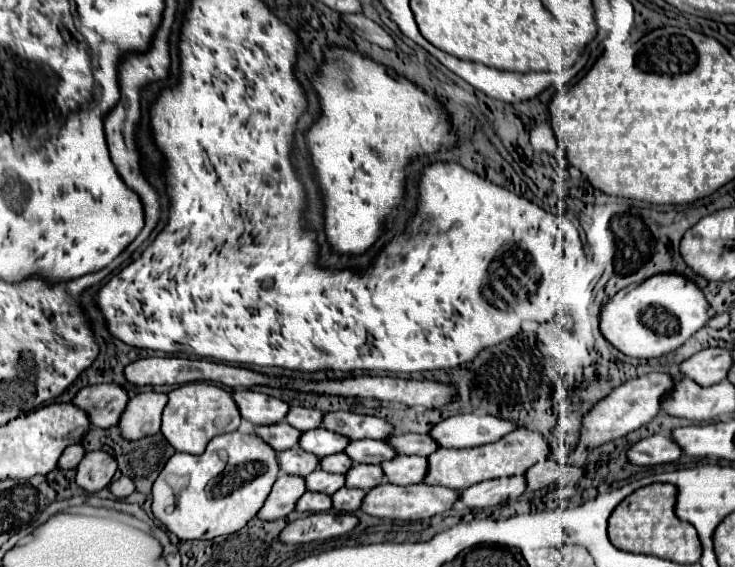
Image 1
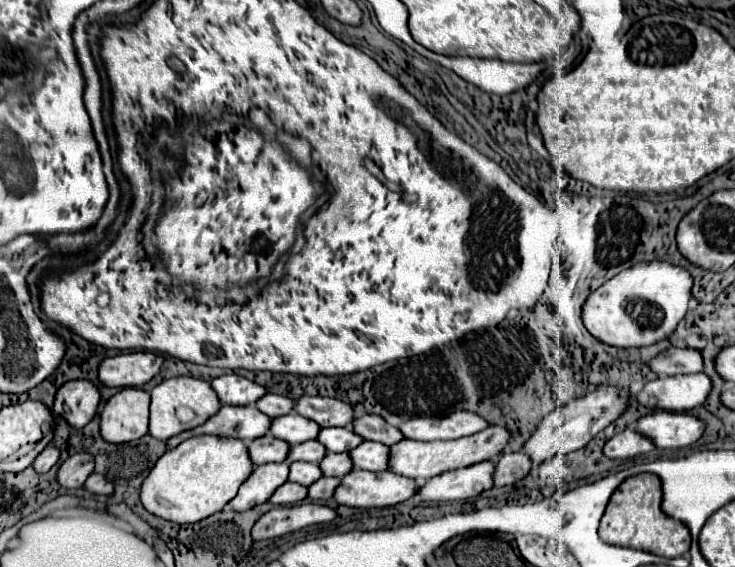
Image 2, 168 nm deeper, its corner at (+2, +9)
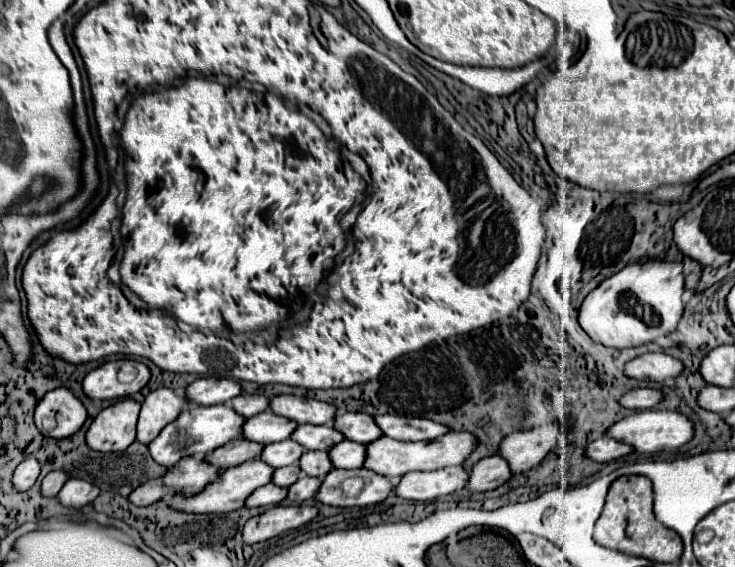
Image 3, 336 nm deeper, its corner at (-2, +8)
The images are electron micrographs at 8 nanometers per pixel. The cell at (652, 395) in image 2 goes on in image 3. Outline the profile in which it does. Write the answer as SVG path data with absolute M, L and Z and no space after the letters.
M633 389L619 399L619 405L633 411L645 411L645 409L653 409L661 401L661 397L663 395L655 389Z

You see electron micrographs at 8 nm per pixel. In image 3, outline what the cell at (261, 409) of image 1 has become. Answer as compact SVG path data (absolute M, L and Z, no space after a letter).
M201 377L187 385L185 399L195 405L219 405L231 401L241 393L239 383L231 379L215 379L215 377Z

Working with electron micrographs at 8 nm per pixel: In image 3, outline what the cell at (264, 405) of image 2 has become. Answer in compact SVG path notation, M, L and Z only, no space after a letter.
M237 395L231 399L231 407L241 417L253 417L253 413L267 411L267 397L265 395Z

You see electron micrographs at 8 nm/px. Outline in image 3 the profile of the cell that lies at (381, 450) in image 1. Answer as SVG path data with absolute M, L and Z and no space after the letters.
M297 425L297 429L291 433L291 441L305 449L327 451L331 445L343 441L343 435L335 431L333 425Z

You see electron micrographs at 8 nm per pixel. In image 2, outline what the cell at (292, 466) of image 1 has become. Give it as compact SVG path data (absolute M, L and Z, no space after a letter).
M267 434L259 440L253 440L249 444L249 452L251 452L251 460L255 460L255 464L285 462L289 452L291 452L291 444Z

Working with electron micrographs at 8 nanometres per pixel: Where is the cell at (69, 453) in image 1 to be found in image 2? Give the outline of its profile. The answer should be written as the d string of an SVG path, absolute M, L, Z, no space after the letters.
M47 446L35 460L33 468L37 472L49 472L57 462L59 462L59 456L61 456L61 450L57 446Z

